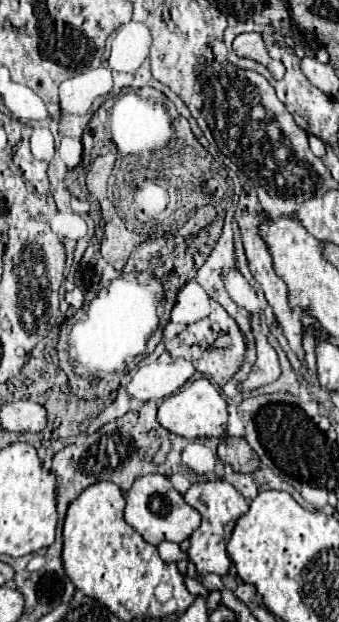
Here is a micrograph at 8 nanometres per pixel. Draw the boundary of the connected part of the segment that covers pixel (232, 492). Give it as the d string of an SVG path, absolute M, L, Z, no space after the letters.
M215 480L215 482L201 482L201 484L193 484L185 494L183 494L185 502L191 504L193 508L199 510L203 522L201 526L191 534L191 548L189 548L189 560L195 564L197 572L201 576L205 574L219 574L225 576L231 568L231 560L226 552L225 543L229 541L235 527L237 518L249 510L249 504L245 502L243 494L239 490L235 490L229 482L225 480Z

